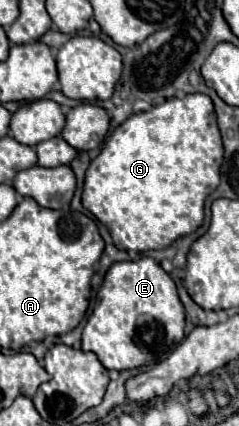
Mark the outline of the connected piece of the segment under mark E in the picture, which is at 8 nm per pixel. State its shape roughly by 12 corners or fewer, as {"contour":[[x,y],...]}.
{"contour":[[113,263],[83,349],[105,369],[155,365],[183,339],[175,281]]}

